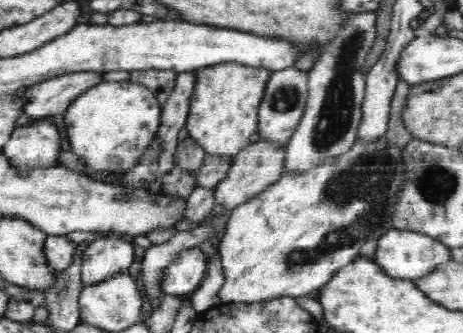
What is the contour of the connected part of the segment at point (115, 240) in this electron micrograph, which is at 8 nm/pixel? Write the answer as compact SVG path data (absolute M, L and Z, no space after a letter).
M115 234L91 242L81 255L80 278L84 287L128 271L133 263L138 262L133 246L130 238Z

